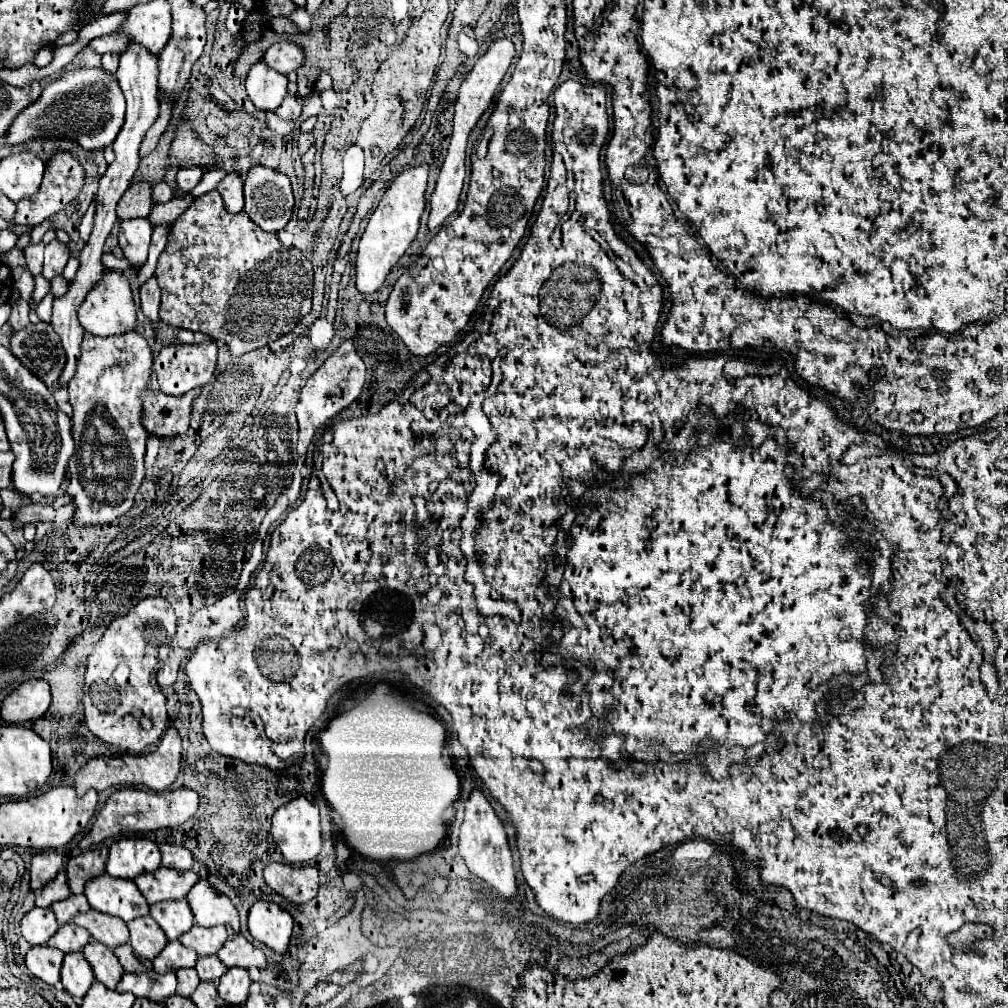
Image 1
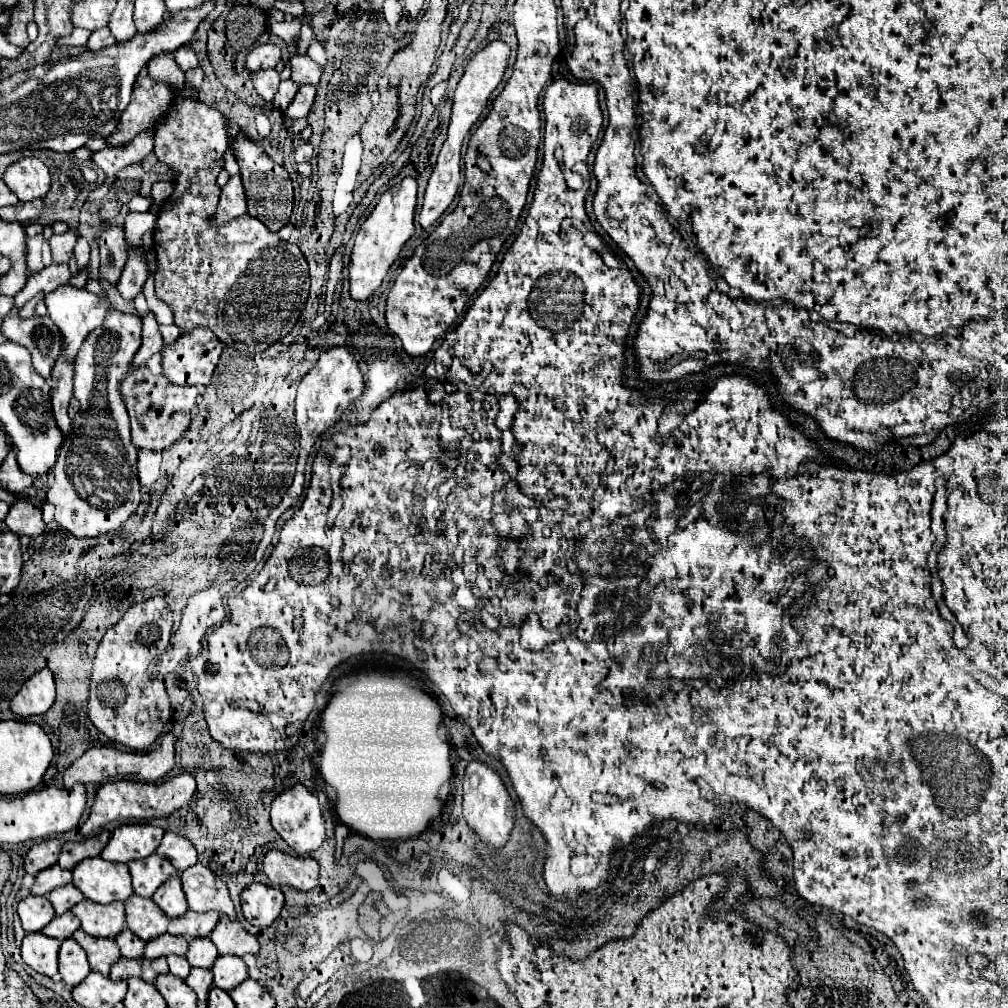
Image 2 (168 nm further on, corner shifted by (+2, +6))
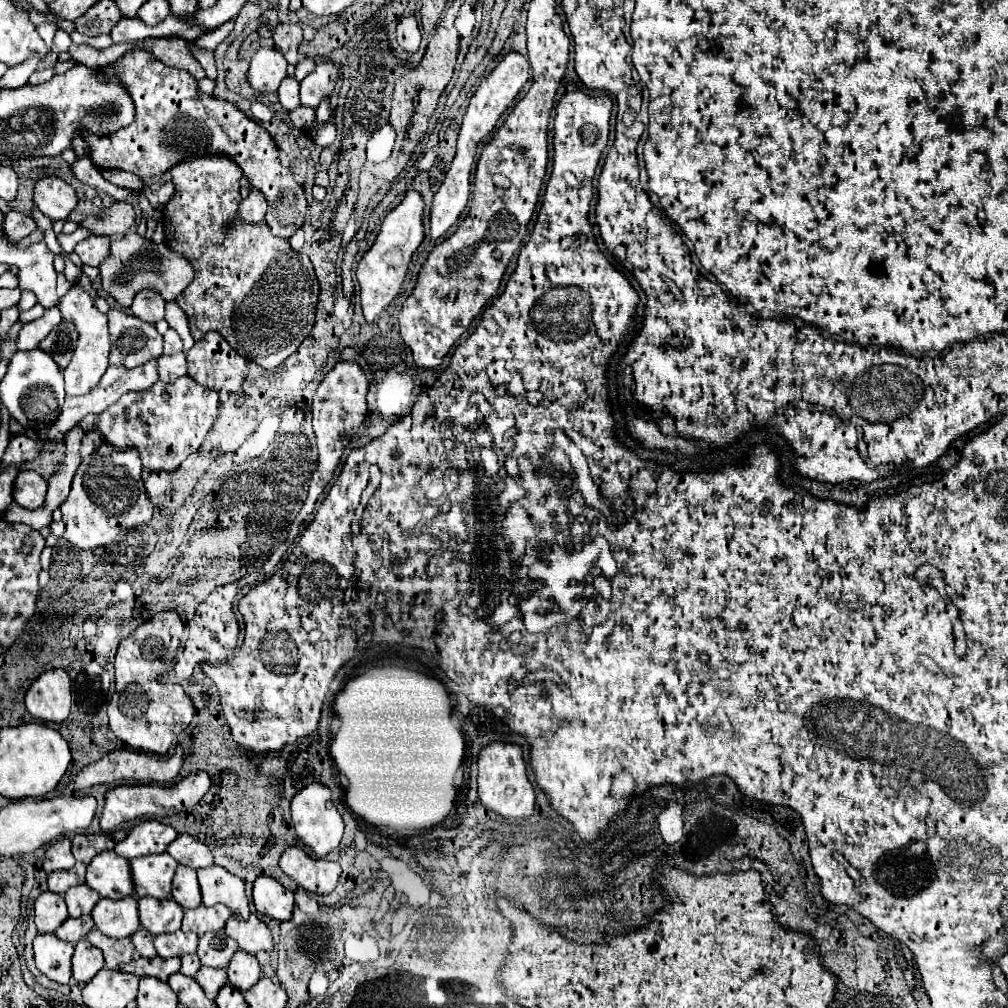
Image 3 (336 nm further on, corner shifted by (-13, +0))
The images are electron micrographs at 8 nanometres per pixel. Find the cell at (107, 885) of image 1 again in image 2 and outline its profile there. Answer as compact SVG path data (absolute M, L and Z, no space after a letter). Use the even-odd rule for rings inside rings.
M100 857L84 859L72 869L74 885L94 903L126 901L134 895L130 871L124 863L108 863Z

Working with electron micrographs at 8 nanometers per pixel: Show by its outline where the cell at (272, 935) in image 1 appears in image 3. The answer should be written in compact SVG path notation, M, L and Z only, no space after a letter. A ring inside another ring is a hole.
M257 877L253 883L253 903L255 909L263 915L269 915L277 921L287 921L293 913L293 891L285 889L279 881L271 877Z

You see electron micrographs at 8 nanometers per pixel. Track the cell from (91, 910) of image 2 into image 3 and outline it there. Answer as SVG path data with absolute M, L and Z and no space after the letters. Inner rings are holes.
M123 897L119 901L115 899L99 899L95 909L91 911L95 927L113 939L131 937L139 927L139 915L137 915L137 899Z

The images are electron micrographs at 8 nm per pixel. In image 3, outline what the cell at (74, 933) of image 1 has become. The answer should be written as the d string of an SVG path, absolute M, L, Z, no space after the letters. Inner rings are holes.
M83 915L83 917L69 917L57 931L55 935L63 941L69 941L69 943L77 943L79 939L83 939L89 931L93 929L93 919L91 915Z

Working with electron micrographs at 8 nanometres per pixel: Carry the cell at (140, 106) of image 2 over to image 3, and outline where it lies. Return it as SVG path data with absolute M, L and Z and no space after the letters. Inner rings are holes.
M149 51L125 53L115 61L115 65L105 67L105 75L119 77L127 93L131 93L135 119L131 125L111 133L109 137L95 137L87 131L81 133L89 143L89 157L95 167L103 171L129 171L145 179L161 175L175 167L175 163L191 157L225 155L241 167L251 187L265 195L269 203L265 221L277 237L289 239L303 225L307 211L303 187L295 181L293 173L281 165L273 137L261 125L243 115L233 103L201 93L191 73L163 65Z

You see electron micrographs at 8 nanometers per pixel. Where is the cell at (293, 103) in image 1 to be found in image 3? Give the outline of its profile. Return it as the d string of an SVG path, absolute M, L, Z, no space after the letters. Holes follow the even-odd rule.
M329 59L317 63L313 73L309 73L301 81L301 105L317 109L321 99L331 97L339 75L341 75L341 65L339 63L333 63Z

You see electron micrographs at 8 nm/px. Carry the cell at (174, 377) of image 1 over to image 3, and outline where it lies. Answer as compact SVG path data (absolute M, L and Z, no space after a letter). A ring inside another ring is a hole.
M205 333L187 353L189 377L209 389L239 391L247 377L247 361L219 333Z

